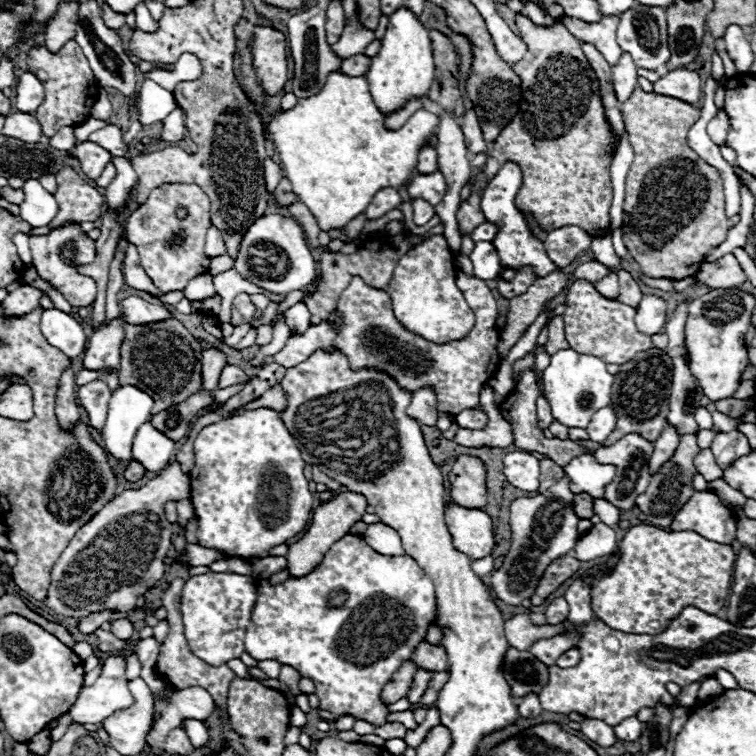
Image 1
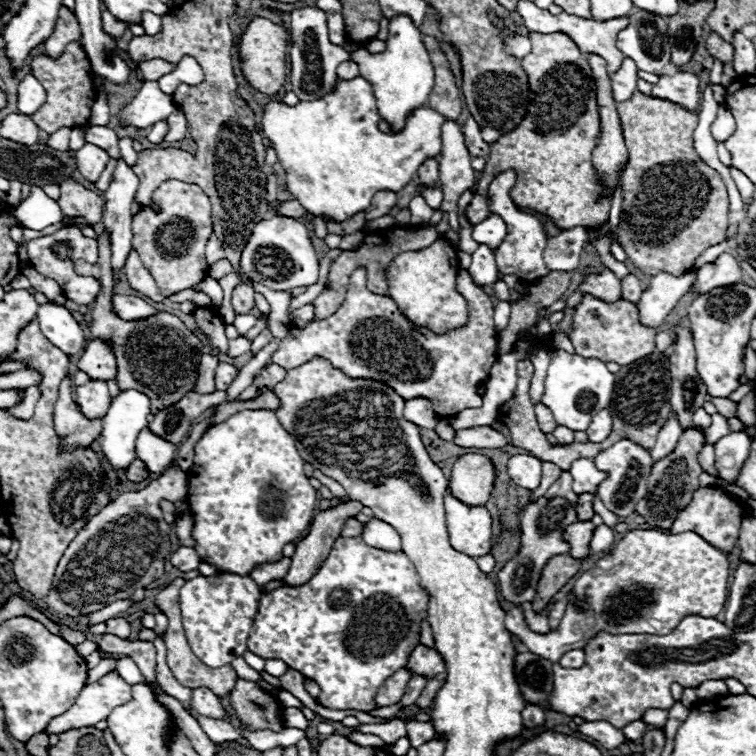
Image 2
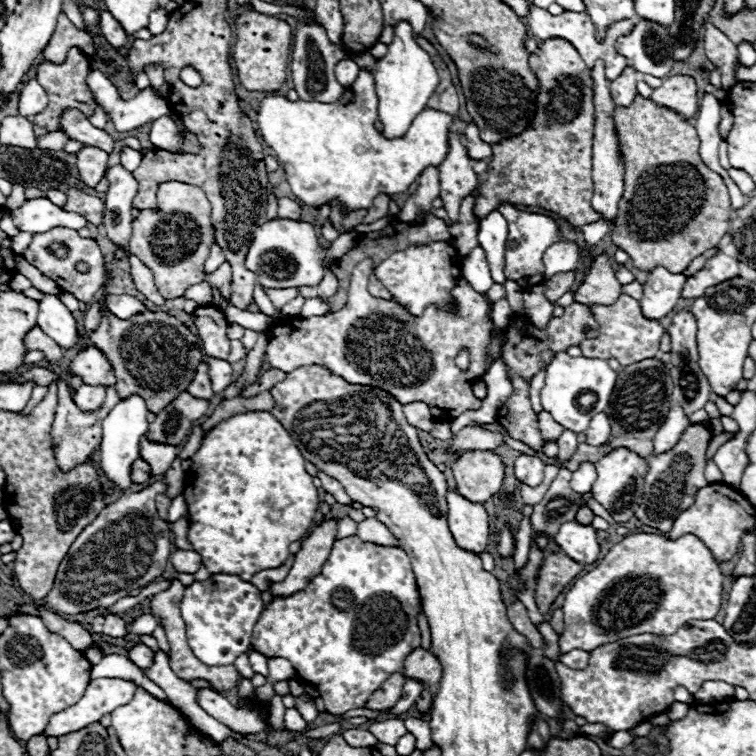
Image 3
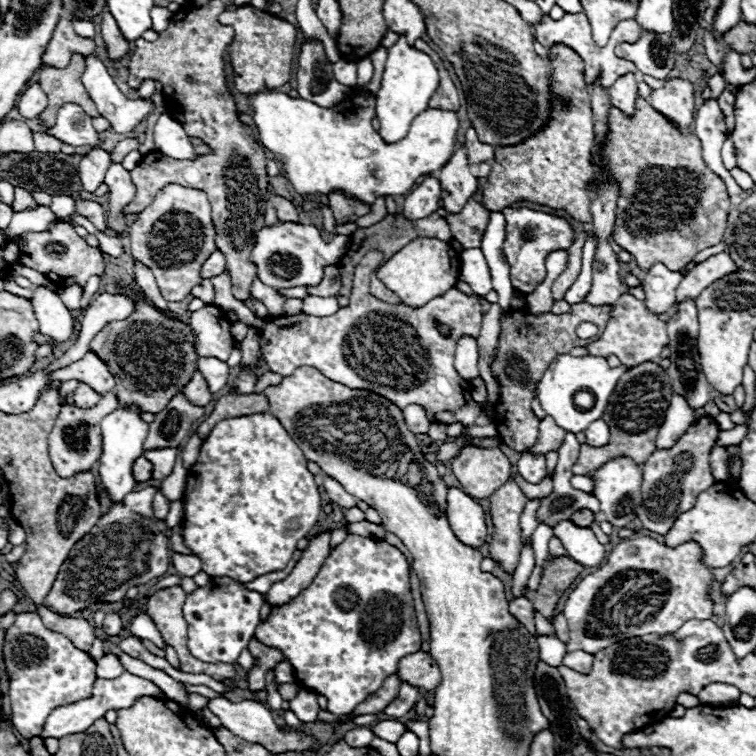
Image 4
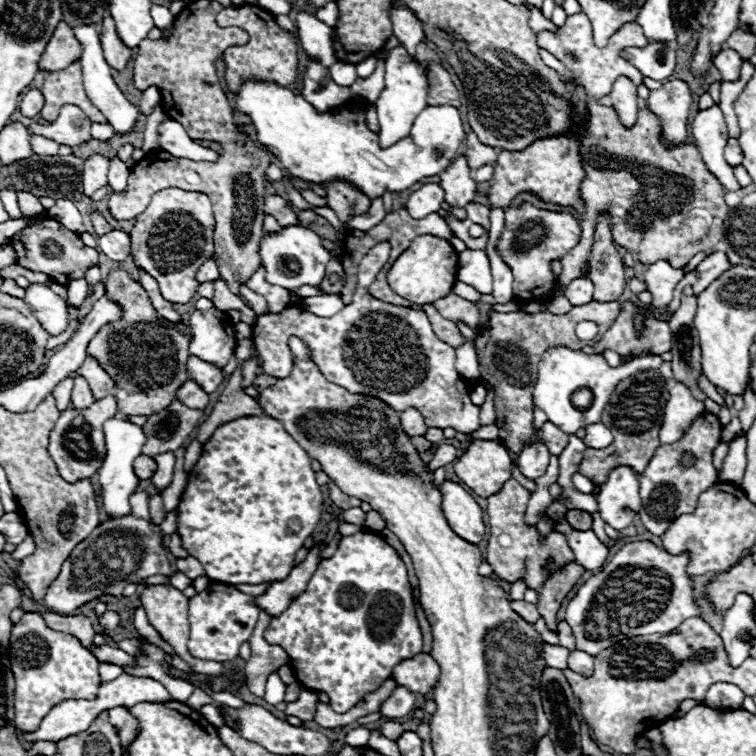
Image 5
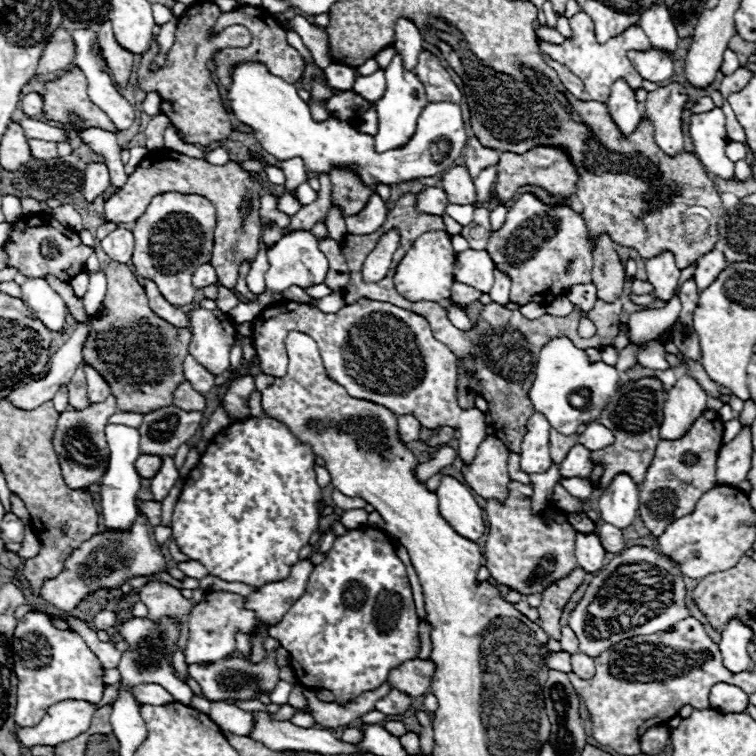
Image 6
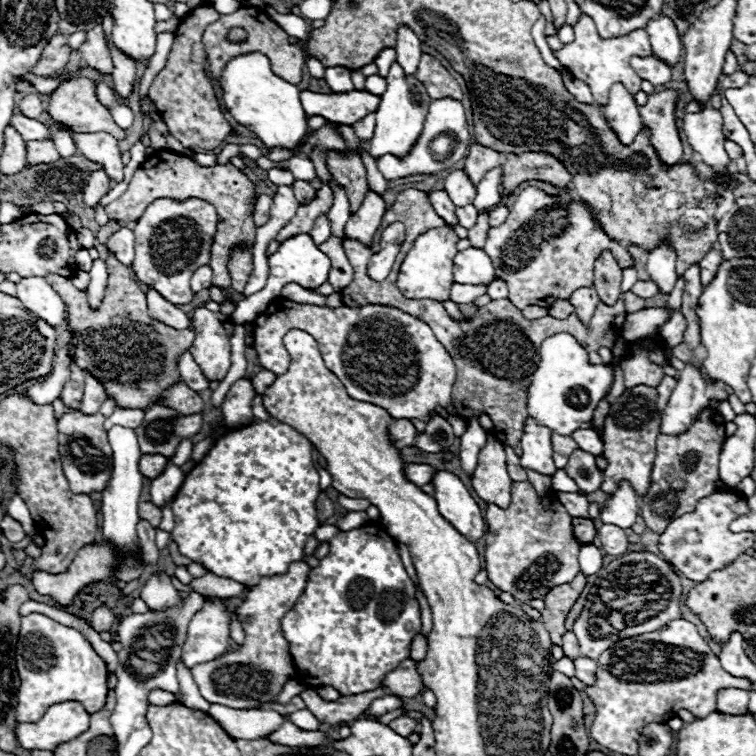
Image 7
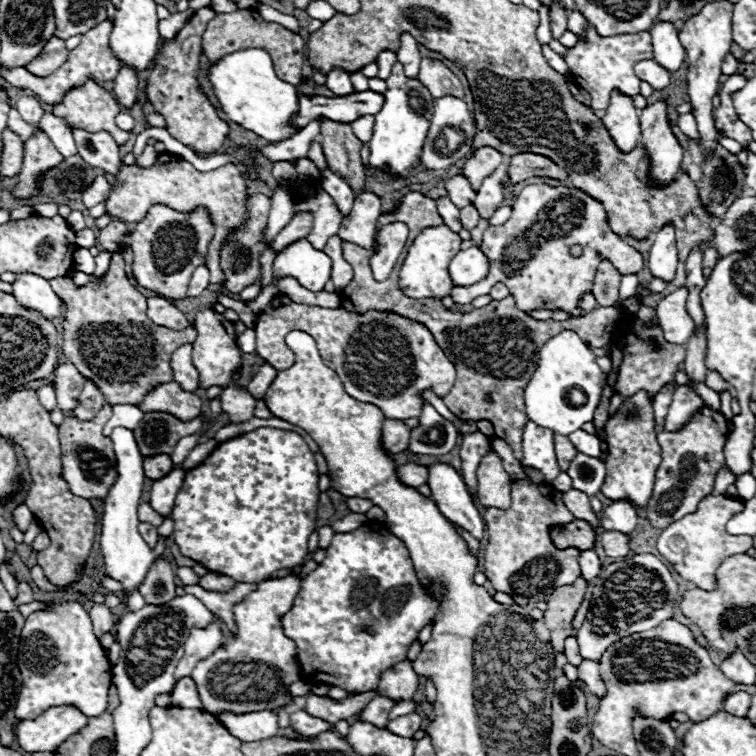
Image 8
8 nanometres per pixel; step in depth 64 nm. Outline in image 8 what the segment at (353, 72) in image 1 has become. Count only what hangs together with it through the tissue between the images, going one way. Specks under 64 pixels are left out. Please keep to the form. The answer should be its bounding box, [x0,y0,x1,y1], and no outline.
[326,70,354,96]

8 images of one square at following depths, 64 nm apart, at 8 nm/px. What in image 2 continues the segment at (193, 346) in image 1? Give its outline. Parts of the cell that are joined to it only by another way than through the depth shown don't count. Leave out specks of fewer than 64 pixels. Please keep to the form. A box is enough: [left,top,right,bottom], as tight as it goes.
[74,232,204,414]

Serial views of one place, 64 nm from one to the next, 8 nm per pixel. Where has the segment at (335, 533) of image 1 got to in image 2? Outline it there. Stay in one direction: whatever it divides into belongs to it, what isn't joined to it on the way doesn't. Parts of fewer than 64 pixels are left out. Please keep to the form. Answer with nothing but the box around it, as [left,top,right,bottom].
[284,500,364,586]

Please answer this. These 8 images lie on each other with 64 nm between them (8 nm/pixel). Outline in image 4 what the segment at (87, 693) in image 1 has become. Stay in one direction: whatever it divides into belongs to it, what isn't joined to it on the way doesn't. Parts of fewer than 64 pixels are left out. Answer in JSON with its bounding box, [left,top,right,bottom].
[40,672,162,738]

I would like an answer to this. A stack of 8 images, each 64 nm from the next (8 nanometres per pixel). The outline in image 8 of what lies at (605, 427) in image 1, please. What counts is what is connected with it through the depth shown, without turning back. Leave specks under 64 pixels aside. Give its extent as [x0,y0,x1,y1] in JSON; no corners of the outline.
[568,430,602,458]

